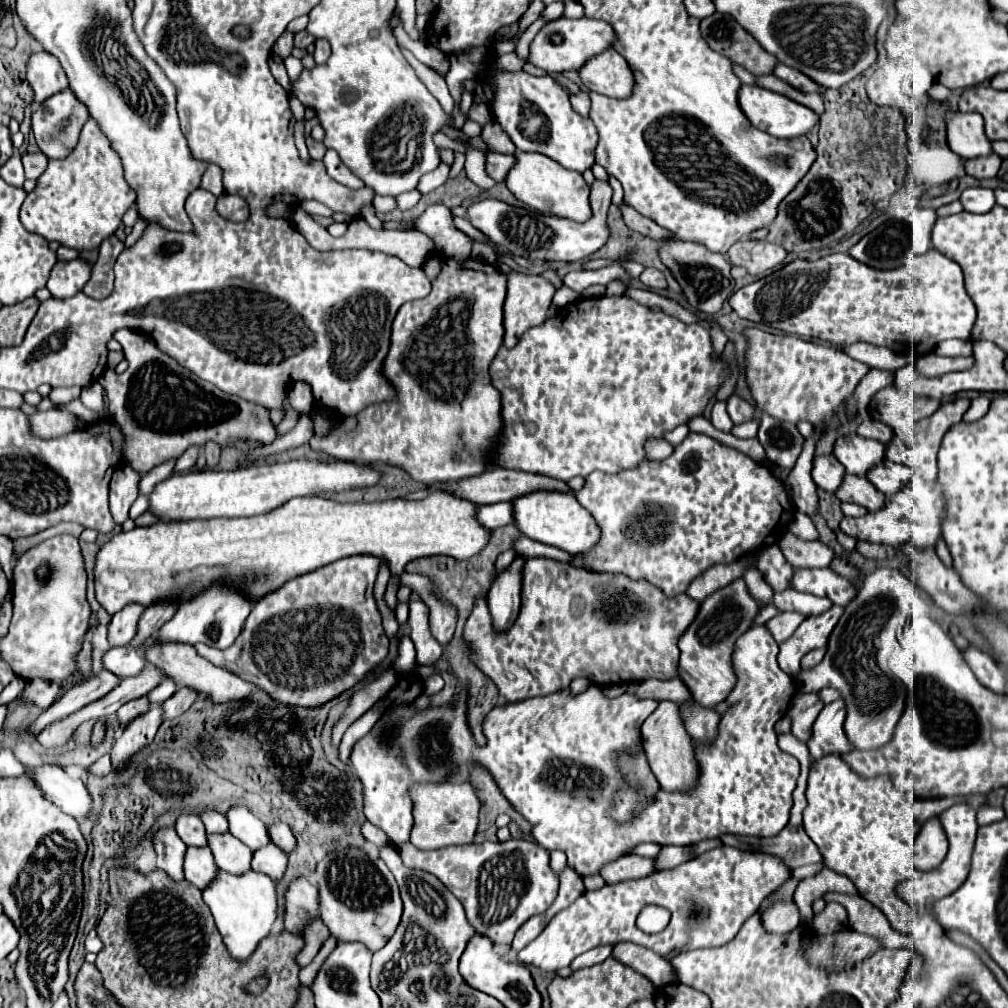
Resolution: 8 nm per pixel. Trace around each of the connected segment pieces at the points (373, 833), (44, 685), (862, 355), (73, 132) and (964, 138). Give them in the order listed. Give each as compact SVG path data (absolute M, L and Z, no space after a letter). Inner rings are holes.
M366 821L362 825L361 832L366 840L374 843L378 848L382 848L382 846L391 842L382 830L371 824L369 821Z
M32 680L32 682L26 682L26 688L24 688L24 700L28 702L34 702L42 708L48 708L56 696L60 692L60 686L56 682L44 682L44 680Z
M864 342L846 346L844 352L848 356L852 356L852 358L864 362L864 364L868 364L870 368L880 368L880 370L892 370L894 372L894 370L902 368L904 364L908 364L906 356L900 356L900 354L894 354L888 348L878 348L878 346L864 344Z
M70 88L50 96L46 102L40 104L40 108L32 114L32 132L36 138L38 148L48 156L48 158L66 158L80 136L80 130L84 126L84 122L88 120L88 110L78 102L78 98L74 96L74 92Z
M954 112L946 120L948 146L960 158L980 158L992 154L992 142L984 134L984 120L980 114Z

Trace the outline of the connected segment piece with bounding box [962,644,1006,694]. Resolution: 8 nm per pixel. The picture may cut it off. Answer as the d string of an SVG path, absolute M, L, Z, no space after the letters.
M970 644L962 650L962 654L964 660L968 660L970 670L986 688L990 688L996 694L1006 694L1006 674L998 668L998 664L988 652L984 652L980 646Z

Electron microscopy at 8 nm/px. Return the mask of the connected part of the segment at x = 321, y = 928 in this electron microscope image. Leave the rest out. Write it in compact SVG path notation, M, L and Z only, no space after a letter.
M314 918L310 924L306 924L306 926L302 928L300 934L302 934L302 938L304 938L304 948L302 948L302 952L298 954L298 964L300 964L300 966L306 966L306 964L312 962L312 958L314 958L316 952L320 950L322 942L330 936L330 932L328 932L328 928L324 926L324 922L322 922L320 918Z

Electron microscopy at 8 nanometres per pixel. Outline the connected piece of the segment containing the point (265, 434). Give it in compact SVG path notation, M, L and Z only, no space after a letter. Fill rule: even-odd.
M116 330L112 338L122 344L130 366L126 374L102 374L98 382L108 390L110 414L128 440L124 446L124 460L140 476L162 462L178 460L190 446L216 442L224 448L242 440L270 444L276 438L266 408L224 394L216 386L196 378L196 374L162 354L148 336L134 330Z

